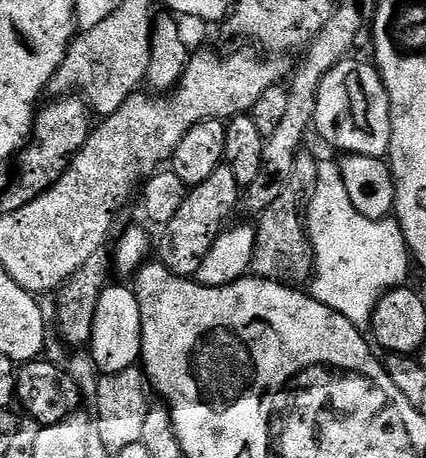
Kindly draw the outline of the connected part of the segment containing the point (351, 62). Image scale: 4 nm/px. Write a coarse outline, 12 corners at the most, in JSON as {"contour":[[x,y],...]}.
{"contour":[[373,61],[324,76],[313,129],[343,155],[385,159],[390,94]]}

